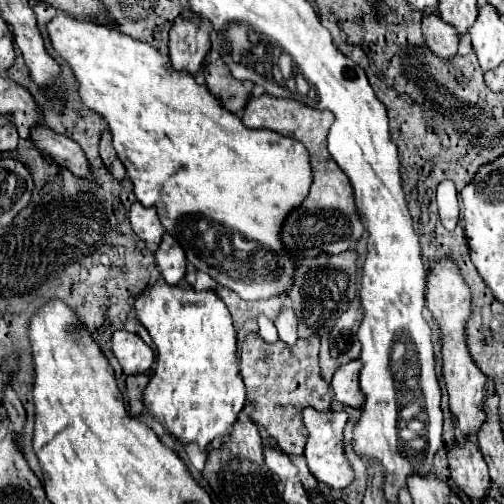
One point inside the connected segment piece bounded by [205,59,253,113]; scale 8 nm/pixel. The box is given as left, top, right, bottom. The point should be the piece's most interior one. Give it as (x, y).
(233, 94)

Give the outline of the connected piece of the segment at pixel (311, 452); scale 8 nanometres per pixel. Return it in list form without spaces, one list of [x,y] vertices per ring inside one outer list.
[[[311,407],[303,409],[303,423],[309,431],[307,447],[305,447],[305,459],[309,465],[309,471],[319,483],[325,483],[333,489],[345,489],[353,481],[353,471],[345,459],[343,453],[343,427],[347,423],[345,411],[315,411]]]

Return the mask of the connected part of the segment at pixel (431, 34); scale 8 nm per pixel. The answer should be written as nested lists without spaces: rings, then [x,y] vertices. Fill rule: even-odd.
[[[431,13],[431,17],[423,17],[423,37],[425,45],[439,57],[439,59],[453,59],[457,55],[457,43],[459,35],[451,25],[443,25],[439,21],[437,13]]]

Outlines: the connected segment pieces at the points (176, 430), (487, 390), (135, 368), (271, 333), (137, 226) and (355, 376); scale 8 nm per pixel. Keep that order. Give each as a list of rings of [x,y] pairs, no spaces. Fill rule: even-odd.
[[[159,279],[155,285],[149,285],[147,295],[135,297],[135,311],[159,351],[151,381],[143,391],[145,409],[159,419],[177,441],[197,443],[201,451],[207,451],[213,439],[231,431],[245,405],[245,385],[239,375],[235,327],[227,305],[213,291],[195,291],[187,283],[171,287]]]
[[[445,255],[429,265],[427,277],[427,309],[433,313],[441,327],[441,351],[443,351],[443,377],[449,391],[449,409],[457,417],[463,435],[475,435],[485,421],[483,403],[495,391],[495,383],[475,365],[467,347],[467,321],[471,317],[471,291],[463,281],[457,263]]]
[[[115,331],[111,337],[111,351],[125,375],[147,373],[153,365],[153,349],[135,333]]]
[[[260,316],[257,322],[258,333],[264,341],[274,343],[278,340],[277,330],[272,321],[269,321],[265,316]]]
[[[135,201],[131,205],[129,223],[131,223],[135,235],[139,239],[143,239],[145,243],[149,243],[149,245],[159,245],[161,235],[165,233],[163,231],[163,225],[159,223],[159,217],[155,213],[155,207],[149,207],[147,209],[147,207],[139,205],[139,201]]]
[[[359,359],[349,361],[347,365],[341,365],[331,381],[333,399],[347,405],[347,407],[361,407],[363,405],[363,393],[359,393]]]

